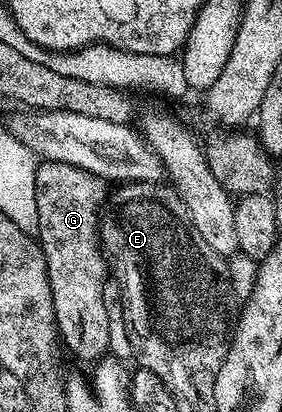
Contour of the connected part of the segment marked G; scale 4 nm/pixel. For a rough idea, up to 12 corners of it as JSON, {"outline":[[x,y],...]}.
{"outline":[[35,168],[37,242],[58,338],[109,351],[99,206],[108,184]]}

